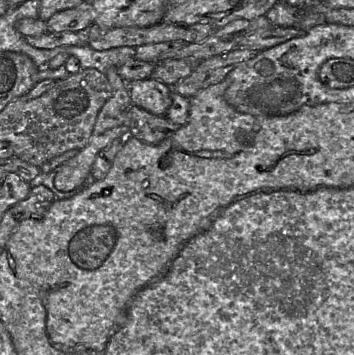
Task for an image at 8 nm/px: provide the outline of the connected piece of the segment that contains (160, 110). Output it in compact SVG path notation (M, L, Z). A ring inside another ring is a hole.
M153 79L128 83L132 104L147 112L165 116L172 104L171 87Z

